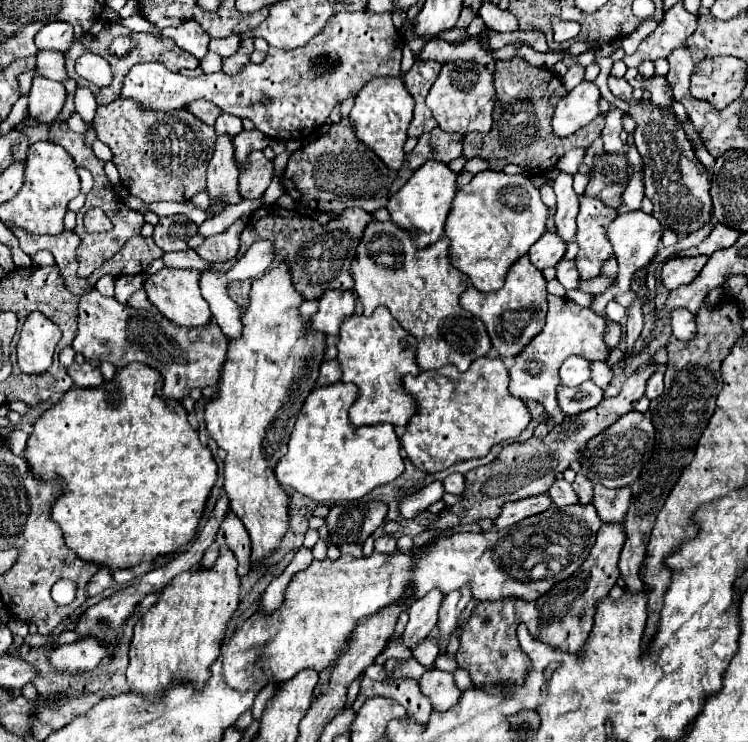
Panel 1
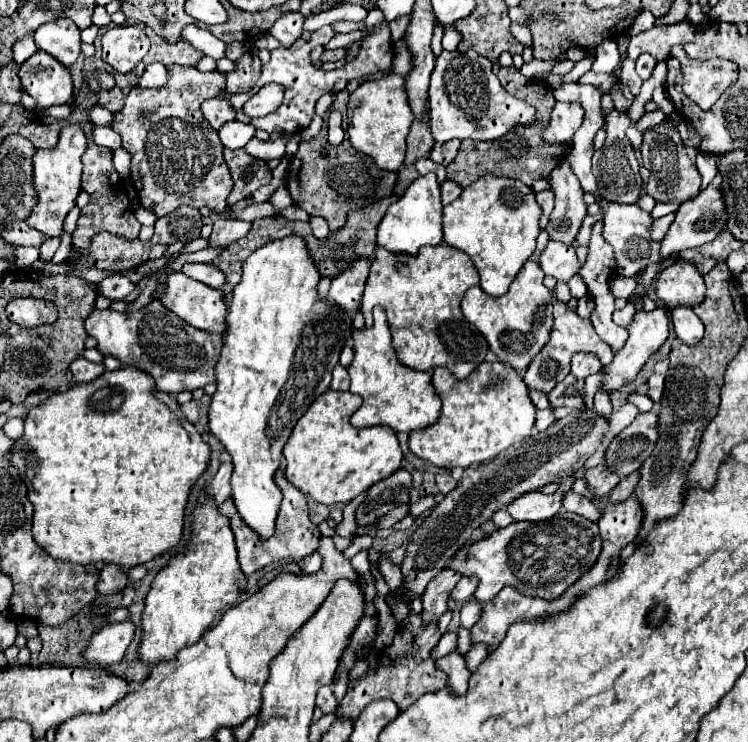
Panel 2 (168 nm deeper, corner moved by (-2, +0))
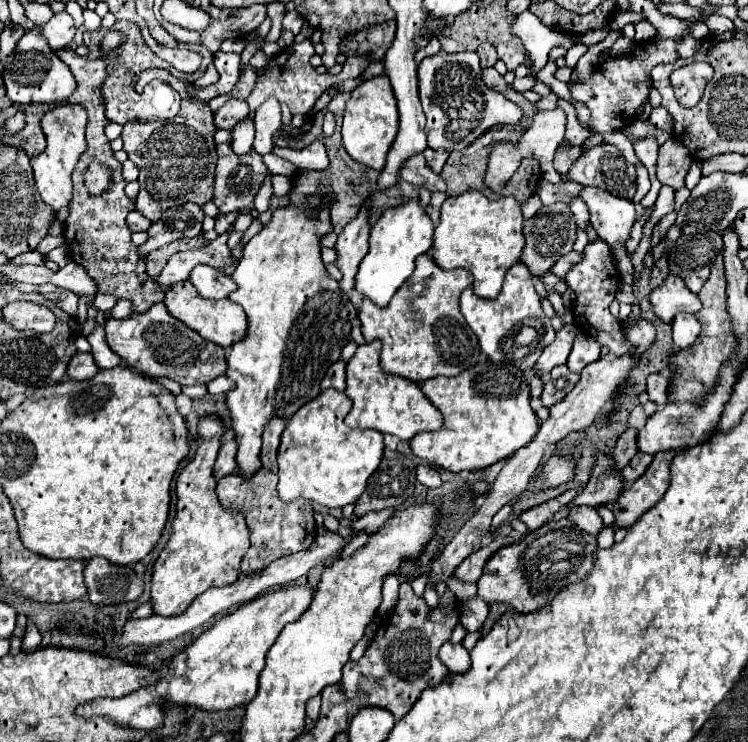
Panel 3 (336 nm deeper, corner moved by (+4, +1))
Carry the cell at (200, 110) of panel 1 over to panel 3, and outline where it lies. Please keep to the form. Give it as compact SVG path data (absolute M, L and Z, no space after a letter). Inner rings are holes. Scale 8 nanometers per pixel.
M228 100L218 112L214 112L214 126L216 128L232 128L242 118L248 116L248 106L244 100Z

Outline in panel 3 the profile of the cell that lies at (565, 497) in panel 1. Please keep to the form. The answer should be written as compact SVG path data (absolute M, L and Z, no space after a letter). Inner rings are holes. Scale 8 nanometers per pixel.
M574 506L574 508L570 508L568 518L572 522L576 522L584 532L594 534L594 536L604 528L604 522L602 522L600 514L596 510L592 510L590 506Z

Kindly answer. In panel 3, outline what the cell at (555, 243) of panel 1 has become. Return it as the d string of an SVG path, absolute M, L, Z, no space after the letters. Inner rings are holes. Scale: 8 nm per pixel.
M568 252L564 258L558 258L558 262L552 266L552 270L550 270L550 274L554 274L554 276L558 276L560 280L564 280L566 278L566 272L576 264L576 262L580 262L580 258L582 258L582 254L580 252Z

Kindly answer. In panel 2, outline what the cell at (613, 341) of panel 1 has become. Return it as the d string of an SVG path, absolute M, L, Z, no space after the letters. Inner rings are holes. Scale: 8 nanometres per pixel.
M598 221L594 227L592 227L592 237L590 237L590 243L588 243L590 251L588 251L588 257L586 257L586 263L580 267L578 275L582 277L582 281L586 283L588 287L588 293L594 301L594 311L590 315L590 321L596 329L596 333L600 335L602 341L606 341L612 351L620 351L622 349L622 343L626 343L626 329L618 327L614 321L612 321L612 313L614 313L614 295L608 287L608 279L614 275L614 269L616 269L616 261L614 261L614 253L612 253L612 247L604 241L602 237L602 221Z

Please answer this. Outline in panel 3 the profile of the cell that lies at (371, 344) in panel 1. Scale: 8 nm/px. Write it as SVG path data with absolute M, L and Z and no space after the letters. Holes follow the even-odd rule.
M380 342L358 346L352 360L346 364L346 394L352 398L354 406L346 416L350 428L374 428L382 434L394 434L400 440L410 440L422 430L438 430L442 426L442 414L432 402L426 400L426 394L420 390L420 384L408 382L396 374L386 374L380 368Z

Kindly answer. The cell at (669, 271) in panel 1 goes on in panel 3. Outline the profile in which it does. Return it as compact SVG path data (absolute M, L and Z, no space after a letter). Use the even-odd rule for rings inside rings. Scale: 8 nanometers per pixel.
M668 274L666 282L650 292L648 300L654 314L668 324L672 322L676 312L698 312L702 308L698 294L692 294L692 290L688 290L684 286L684 280L676 274Z

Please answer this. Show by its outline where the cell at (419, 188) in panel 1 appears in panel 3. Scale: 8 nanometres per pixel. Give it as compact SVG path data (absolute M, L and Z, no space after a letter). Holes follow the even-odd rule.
M410 198L408 202L404 202L396 208L388 208L370 230L370 250L368 250L368 256L362 260L362 264L358 268L356 290L362 296L368 296L374 304L386 306L390 302L390 298L394 296L394 292L412 276L414 266L416 266L414 264L416 256L428 252L432 248L432 242L434 242L434 222L428 218L426 208L420 204L420 198Z

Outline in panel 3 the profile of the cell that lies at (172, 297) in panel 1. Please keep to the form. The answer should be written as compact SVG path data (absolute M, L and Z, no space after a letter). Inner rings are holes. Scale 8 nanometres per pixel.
M188 280L176 282L176 284L168 286L166 288L164 304L166 304L168 312L174 318L182 320L188 328L192 328L194 332L198 332L202 338L208 338L210 342L214 342L214 344L218 344L222 348L232 346L246 332L246 314L244 314L244 310L238 304L234 304L228 298L224 298L224 300L208 300L208 298L202 298L196 292L196 288L192 286L192 282L188 282Z

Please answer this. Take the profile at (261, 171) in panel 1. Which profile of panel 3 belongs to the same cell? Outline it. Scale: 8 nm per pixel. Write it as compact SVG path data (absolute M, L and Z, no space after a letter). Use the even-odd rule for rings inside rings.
M230 144L218 146L218 164L216 164L216 188L214 188L214 204L220 208L222 214L240 208L254 208L254 196L262 186L268 168L262 162L262 156L250 150L244 156L236 156Z

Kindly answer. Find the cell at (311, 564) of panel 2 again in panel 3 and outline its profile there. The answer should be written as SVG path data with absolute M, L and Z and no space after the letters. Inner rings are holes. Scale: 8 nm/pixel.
M366 533L359 534L341 551L338 558L344 559L350 557L358 548L362 547L368 540Z

